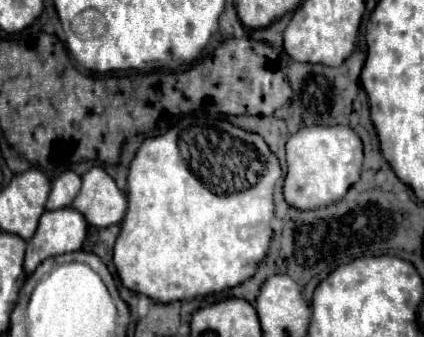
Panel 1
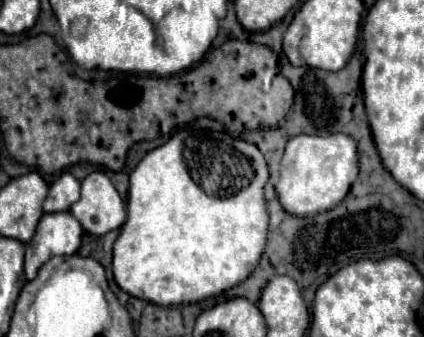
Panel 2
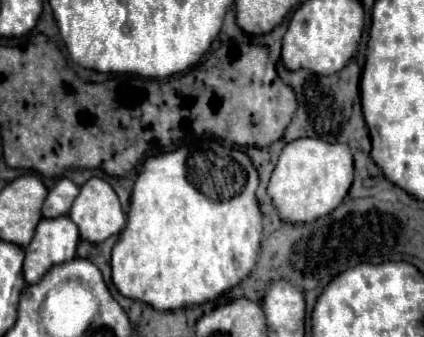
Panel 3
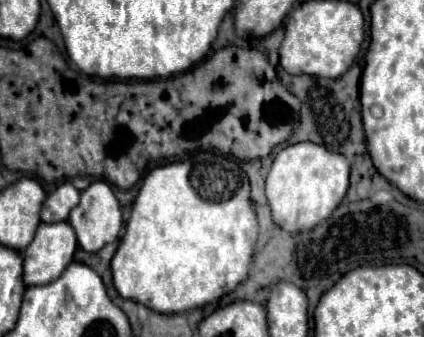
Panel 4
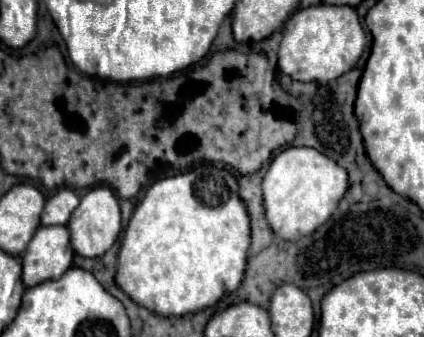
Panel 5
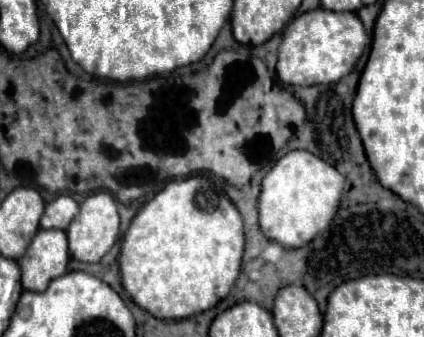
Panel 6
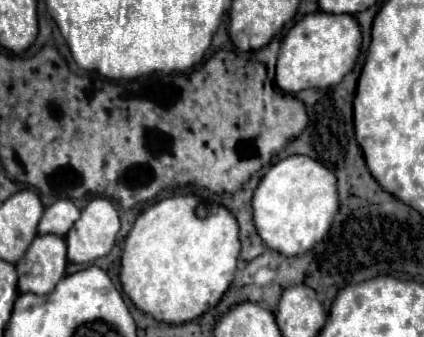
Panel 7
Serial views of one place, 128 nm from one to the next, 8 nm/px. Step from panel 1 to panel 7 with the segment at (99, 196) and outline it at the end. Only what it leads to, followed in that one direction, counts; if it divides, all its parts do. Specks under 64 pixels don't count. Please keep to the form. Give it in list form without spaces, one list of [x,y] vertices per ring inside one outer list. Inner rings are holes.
[[[92,198],[66,234],[68,260],[84,264],[106,256],[116,242],[118,230],[120,220],[114,204],[108,198]]]

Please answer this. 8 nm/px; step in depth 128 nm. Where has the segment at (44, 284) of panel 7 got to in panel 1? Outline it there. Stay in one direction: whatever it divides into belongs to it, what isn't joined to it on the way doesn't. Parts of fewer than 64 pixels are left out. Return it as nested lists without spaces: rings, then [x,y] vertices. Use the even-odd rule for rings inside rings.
[[[74,208],[46,210],[40,218],[36,236],[28,240],[24,258],[26,274],[32,274],[36,266],[50,256],[80,250],[86,238],[86,228],[88,224],[84,216],[80,216],[80,212],[76,212]]]

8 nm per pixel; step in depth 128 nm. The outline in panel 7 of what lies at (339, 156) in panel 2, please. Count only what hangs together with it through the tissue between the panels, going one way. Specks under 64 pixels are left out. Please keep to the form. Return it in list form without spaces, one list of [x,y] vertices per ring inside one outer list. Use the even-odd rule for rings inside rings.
[[[288,156],[276,162],[260,180],[254,198],[254,226],[264,244],[284,256],[298,256],[320,242],[338,212],[338,180],[320,162],[308,156]]]

